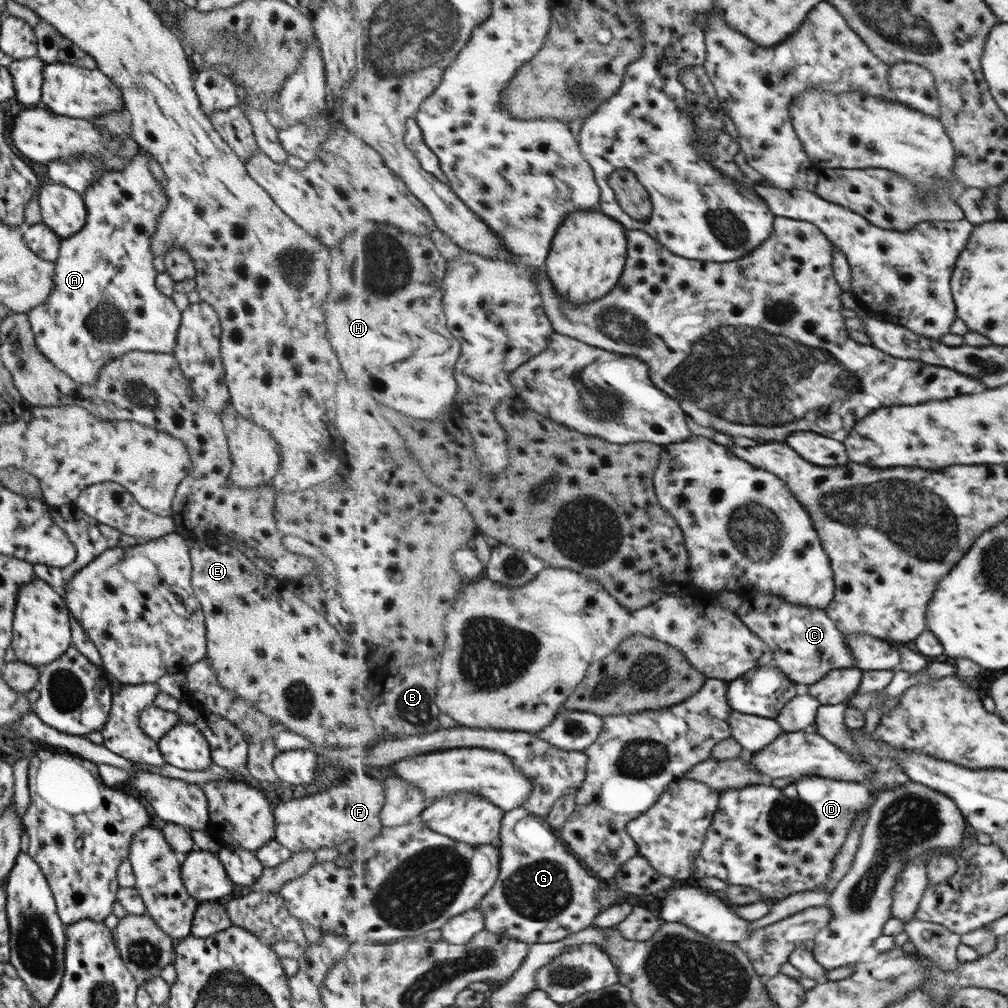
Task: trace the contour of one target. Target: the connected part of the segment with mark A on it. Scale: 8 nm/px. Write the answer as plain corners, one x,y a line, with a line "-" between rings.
138,151
132,159
125,165
123,170
106,171
96,179
91,180
82,192
82,199
85,205
85,224
74,235
60,240
58,257
54,260
54,287
50,295
37,307
26,312
30,322
31,332
34,334
34,343
37,350
63,374
80,385
90,385
97,376
100,368
113,357
119,356
127,351
171,353
176,341
177,329
180,323
180,312
171,301
171,297
163,296
155,286
154,280
157,274
151,263
153,256
150,251
151,238
156,227
158,214
163,211
167,199
163,192
161,182
155,180
148,169
147,152

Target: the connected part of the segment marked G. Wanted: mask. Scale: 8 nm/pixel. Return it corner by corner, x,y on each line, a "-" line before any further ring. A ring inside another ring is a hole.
524,806
506,812
502,824
502,834
500,835
497,846
499,846
501,851
500,875
495,886
489,891
489,894
483,897
483,900
481,900
477,906
477,909
481,909
486,916
486,930
495,934
501,933
501,936
513,938
519,942
527,943
530,946
531,944
537,943
557,943
567,939
571,934
577,934
594,926
596,918
604,911
600,901
600,892
603,884
595,878
594,874
592,876
589,874
589,869
586,867
586,864
569,850
569,846
567,846
561,839
559,833
547,822
546,818
532,813
530,809
526,809

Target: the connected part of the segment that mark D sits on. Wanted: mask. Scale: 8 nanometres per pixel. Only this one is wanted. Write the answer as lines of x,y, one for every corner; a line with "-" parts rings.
802,777
783,788
767,784
749,784
743,788
730,788
720,793
720,807
714,824
706,836
702,852
695,859
693,879
714,876
728,884
739,884
758,890
767,904
781,902
799,892
827,891
833,862
847,842
849,830
857,816
872,806
874,799
867,786
859,781

